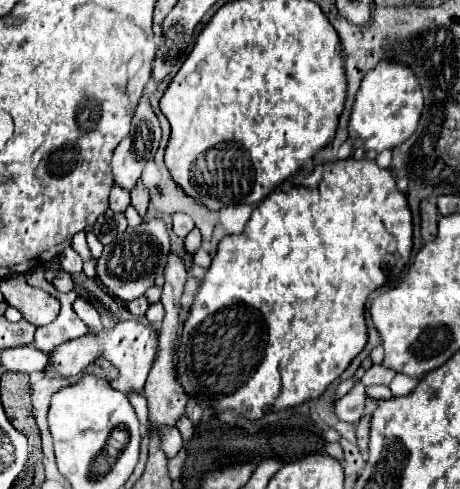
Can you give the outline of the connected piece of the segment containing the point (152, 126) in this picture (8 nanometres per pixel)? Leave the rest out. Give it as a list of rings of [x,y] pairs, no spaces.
[[[142,97],[132,117],[132,133],[120,141],[112,157],[116,185],[130,191],[138,183],[146,161],[150,161],[158,151],[160,137],[162,137],[160,123],[148,99]]]

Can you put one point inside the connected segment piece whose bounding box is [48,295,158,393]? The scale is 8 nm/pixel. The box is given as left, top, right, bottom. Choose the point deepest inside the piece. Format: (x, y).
(131, 346)

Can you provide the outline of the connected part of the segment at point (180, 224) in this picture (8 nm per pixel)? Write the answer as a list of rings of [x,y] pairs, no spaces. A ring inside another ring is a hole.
[[[174,213],[172,215],[172,231],[176,237],[186,237],[194,229],[194,221],[184,215],[184,213]]]

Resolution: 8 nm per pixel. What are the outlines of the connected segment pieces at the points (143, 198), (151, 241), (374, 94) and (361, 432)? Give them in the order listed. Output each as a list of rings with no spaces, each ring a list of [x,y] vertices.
[[[140,181],[140,183],[136,185],[136,189],[130,191],[130,195],[132,195],[132,205],[134,205],[134,209],[136,209],[138,215],[144,219],[146,209],[148,209],[148,203],[150,203],[150,193],[148,193],[148,189],[146,189],[144,183]]]
[[[144,221],[138,227],[128,227],[120,233],[110,245],[104,247],[102,255],[96,261],[96,277],[108,289],[110,295],[120,301],[134,301],[144,295],[148,287],[154,285],[154,279],[162,275],[166,259],[170,253],[170,235],[162,221]]]
[[[388,61],[378,63],[362,79],[362,85],[356,93],[356,101],[352,107],[348,133],[350,139],[356,139],[352,141],[354,153],[358,151],[358,147],[362,147],[364,151],[380,153],[384,149],[394,149],[406,139],[410,139],[412,131],[416,131],[418,127],[422,107],[424,107],[424,97],[416,75],[404,65],[396,65]]]
[[[364,415],[364,417],[358,421],[356,437],[358,437],[358,447],[360,447],[360,451],[366,455],[366,453],[368,453],[368,437],[370,437],[370,415]]]

